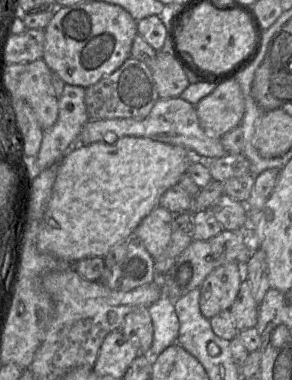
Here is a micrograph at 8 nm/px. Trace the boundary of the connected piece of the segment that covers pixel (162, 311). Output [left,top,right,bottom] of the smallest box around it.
[148,295,179,358]

